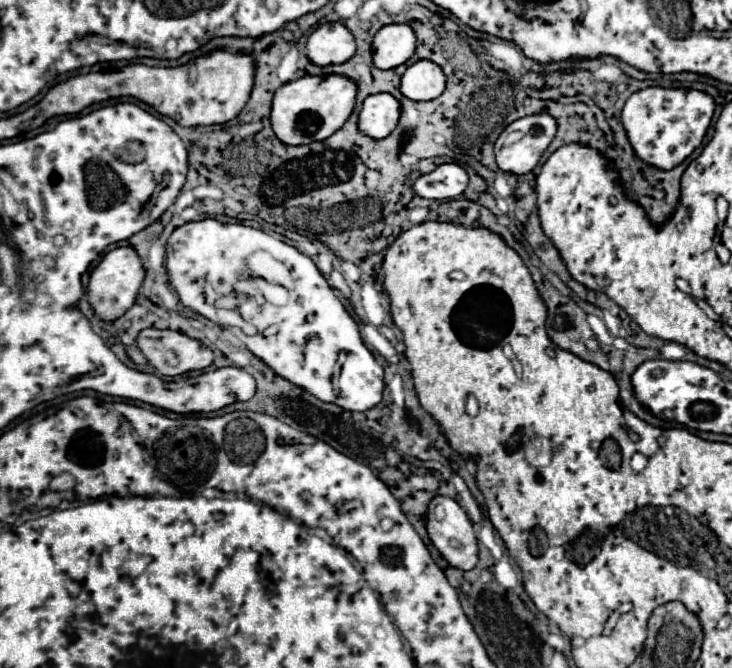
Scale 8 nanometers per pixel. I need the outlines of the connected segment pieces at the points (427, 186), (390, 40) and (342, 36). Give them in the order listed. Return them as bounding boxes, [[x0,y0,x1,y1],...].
[[413,162,469,200],[373,24,415,70],[307,22,355,66]]

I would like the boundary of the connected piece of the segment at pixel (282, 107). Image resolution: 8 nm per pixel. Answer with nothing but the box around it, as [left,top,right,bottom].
[271,74,357,146]

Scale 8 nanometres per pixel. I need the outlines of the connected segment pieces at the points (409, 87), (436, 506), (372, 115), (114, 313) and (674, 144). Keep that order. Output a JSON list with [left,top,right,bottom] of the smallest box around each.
[[401,60,447,100],[427,496,477,570],[359,92,401,138],[87,246,145,322],[621,86,715,170]]

